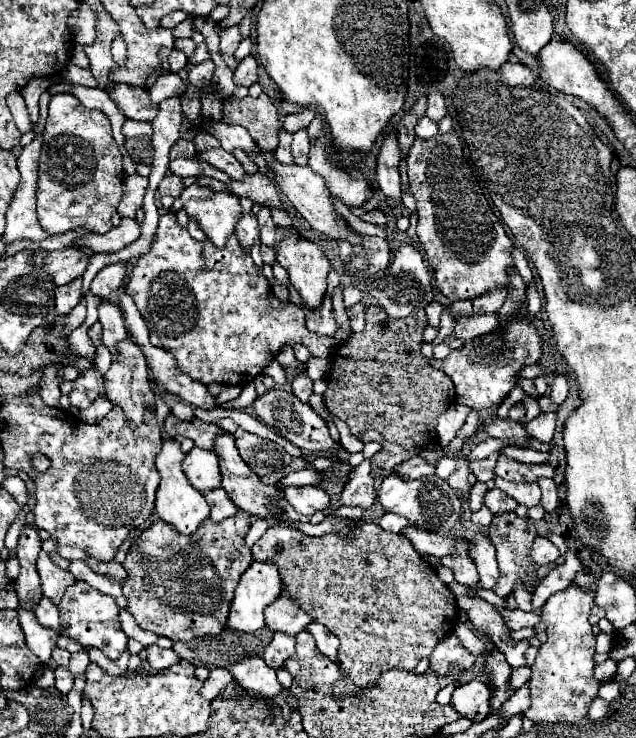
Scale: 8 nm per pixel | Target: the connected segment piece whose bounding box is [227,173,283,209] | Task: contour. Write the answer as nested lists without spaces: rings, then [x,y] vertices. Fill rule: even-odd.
[[[253,173],[253,175],[245,175],[243,181],[231,181],[227,185],[227,191],[235,197],[249,197],[253,199],[253,203],[265,205],[265,207],[279,207],[283,209],[281,201],[279,201],[279,193],[275,183],[265,175],[265,173]]]

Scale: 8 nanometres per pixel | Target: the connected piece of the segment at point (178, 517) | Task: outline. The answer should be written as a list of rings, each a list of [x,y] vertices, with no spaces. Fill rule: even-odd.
[[[163,439],[163,447],[161,453],[155,459],[155,467],[161,475],[161,485],[157,489],[157,501],[155,501],[155,513],[169,525],[177,527],[177,531],[181,535],[191,535],[197,531],[197,527],[209,517],[209,505],[205,501],[205,497],[189,483],[189,479],[185,477],[183,469],[181,469],[181,461],[183,461],[183,453],[179,449],[179,443],[175,439]]]

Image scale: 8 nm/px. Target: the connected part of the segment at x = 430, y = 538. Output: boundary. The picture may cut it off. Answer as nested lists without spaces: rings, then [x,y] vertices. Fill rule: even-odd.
[[[407,525],[401,535],[405,539],[411,541],[411,545],[415,547],[417,553],[421,555],[435,555],[435,557],[445,557],[451,553],[455,539],[453,537],[445,537],[445,535],[437,535],[437,533],[429,533],[429,531],[421,531],[413,525]]]

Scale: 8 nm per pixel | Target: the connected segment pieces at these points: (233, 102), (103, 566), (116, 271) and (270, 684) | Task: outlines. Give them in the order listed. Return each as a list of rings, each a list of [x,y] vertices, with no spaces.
[[[261,93],[257,99],[229,97],[223,101],[223,121],[245,127],[263,153],[271,153],[277,147],[279,115],[273,101]]]
[[[87,557],[85,563],[87,563],[95,573],[105,575],[105,577],[109,577],[111,581],[115,581],[115,583],[119,583],[119,585],[121,585],[121,583],[125,581],[125,577],[127,577],[125,567],[123,567],[121,563],[117,563],[117,561],[105,563],[105,561],[97,561],[97,559],[93,559],[93,557]]]
[[[113,263],[113,265],[105,265],[93,279],[91,283],[91,291],[105,299],[109,297],[113,291],[117,291],[121,287],[121,283],[125,281],[127,277],[127,267],[125,263]]]
[[[255,655],[255,657],[247,657],[235,665],[229,667],[233,679],[245,689],[245,691],[253,691],[265,697],[273,697],[277,693],[283,691],[283,687],[279,685],[275,671],[271,667],[267,667],[267,663]]]

